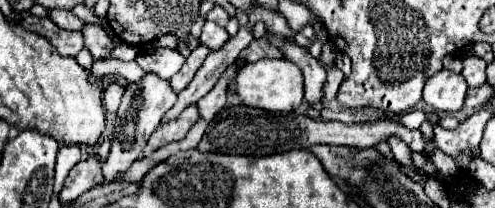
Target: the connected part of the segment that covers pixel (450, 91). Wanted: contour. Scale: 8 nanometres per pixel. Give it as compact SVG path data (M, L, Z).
M442 69L438 75L432 75L432 79L426 81L424 101L438 113L456 113L464 107L466 91L468 85L462 75Z

